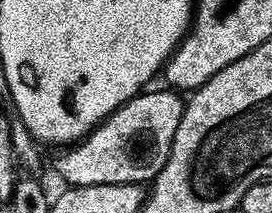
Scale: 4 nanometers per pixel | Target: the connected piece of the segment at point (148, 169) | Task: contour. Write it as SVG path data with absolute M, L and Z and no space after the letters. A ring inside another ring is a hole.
M161 86L155 92L143 90L124 102L119 108L102 120L91 132L86 133L73 146L66 146L54 160L54 168L66 179L70 186L104 186L108 182L132 182L145 185L153 181L154 177L168 162L168 154L172 150L172 138L176 134L176 126L180 126L180 118L184 107L184 100L177 91Z

